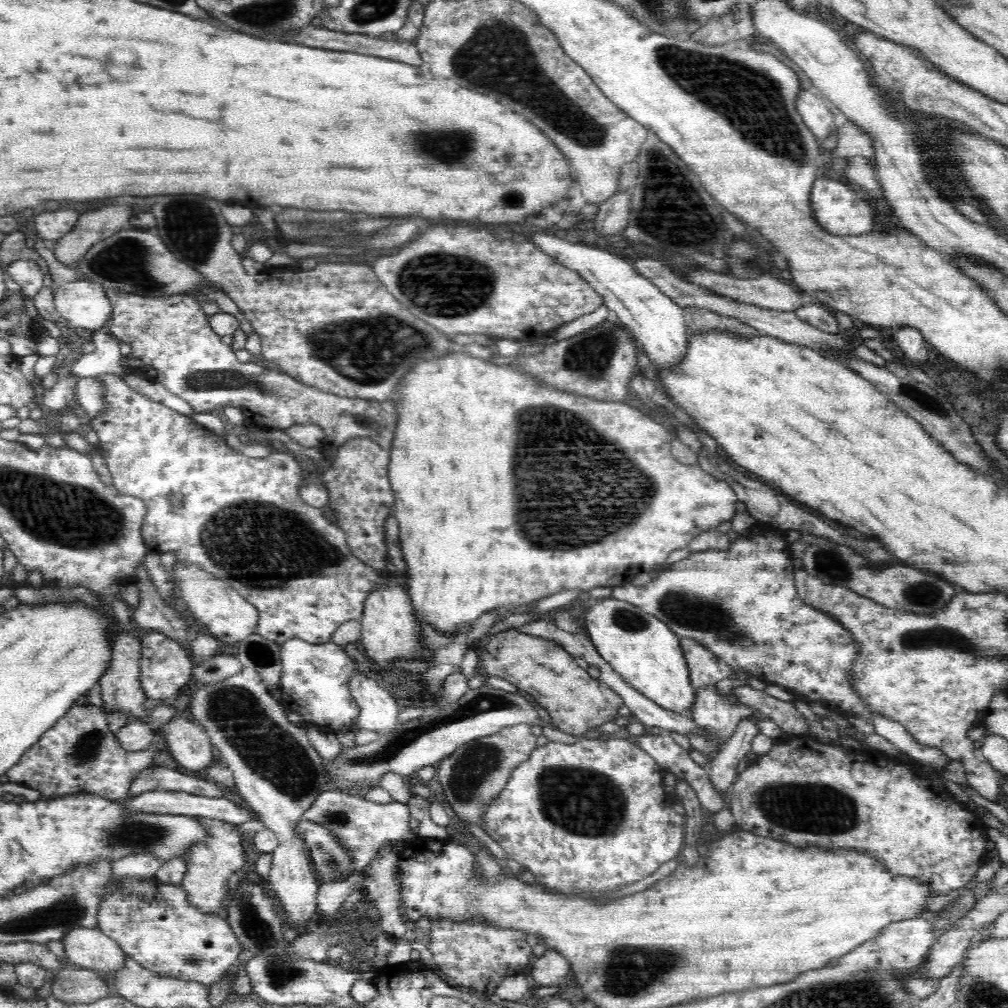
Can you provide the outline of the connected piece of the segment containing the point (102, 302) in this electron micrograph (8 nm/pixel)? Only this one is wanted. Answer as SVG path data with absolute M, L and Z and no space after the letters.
M86 278L59 286L54 296L56 310L72 327L100 330L110 320L106 289Z

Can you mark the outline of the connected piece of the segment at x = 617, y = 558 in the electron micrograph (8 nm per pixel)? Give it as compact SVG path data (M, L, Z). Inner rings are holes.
M445 352L431 359L418 359L413 363L408 372L410 374L408 376L404 374L404 382L398 388L398 411L396 411L398 420L395 422L395 438L391 444L390 462L387 464L387 476L390 479L391 492L394 493L395 504L393 514L399 524L399 542L401 543L403 558L406 561L407 574L409 574L407 576L409 590L407 595L410 597L412 609L414 609L415 616L418 617L421 625L430 629L430 632L434 632L435 636L441 638L439 634L442 631L451 631L464 623L474 623L474 620L478 620L486 612L495 610L495 612L501 613L510 610L510 608L522 607L524 604L533 604L536 600L548 598L548 596L552 596L552 594L556 594L560 590L582 590L587 593L590 588L596 588L596 586L615 587L626 585L633 580L634 576L618 576L618 574L638 574L638 572L650 573L652 570L656 571L656 568L661 568L660 564L662 562L667 562L670 553L688 547L690 541L696 538L700 532L718 526L722 520L730 520L734 516L734 512L736 512L736 508L734 508L736 506L736 493L729 483L724 482L722 479L714 478L713 475L702 470L698 464L686 465L676 460L671 449L671 446L676 441L676 436L672 432L668 432L668 429L664 428L664 425L654 421L654 416L648 418L640 410L631 408L622 401L610 402L610 400L592 399L586 395L574 395L573 392L558 391L557 388L552 388L549 384L545 384L533 372L518 370L516 366L494 366L494 364L490 364L486 360L478 360L478 358L472 358L468 354L458 354L458 352Z

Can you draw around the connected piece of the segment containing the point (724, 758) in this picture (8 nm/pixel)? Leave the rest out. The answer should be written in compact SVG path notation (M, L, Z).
M743 719L736 726L730 740L724 742L719 752L711 759L710 764L704 766L717 794L724 794L734 784L737 776L736 766L746 753L751 752L752 739L758 733L760 733L758 725L752 719Z

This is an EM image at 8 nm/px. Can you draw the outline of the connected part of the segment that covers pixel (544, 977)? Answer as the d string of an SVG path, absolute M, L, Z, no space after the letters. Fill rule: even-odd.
M556 951L545 953L539 956L530 966L530 978L540 987L552 987L563 985L564 976L570 972L570 963Z

